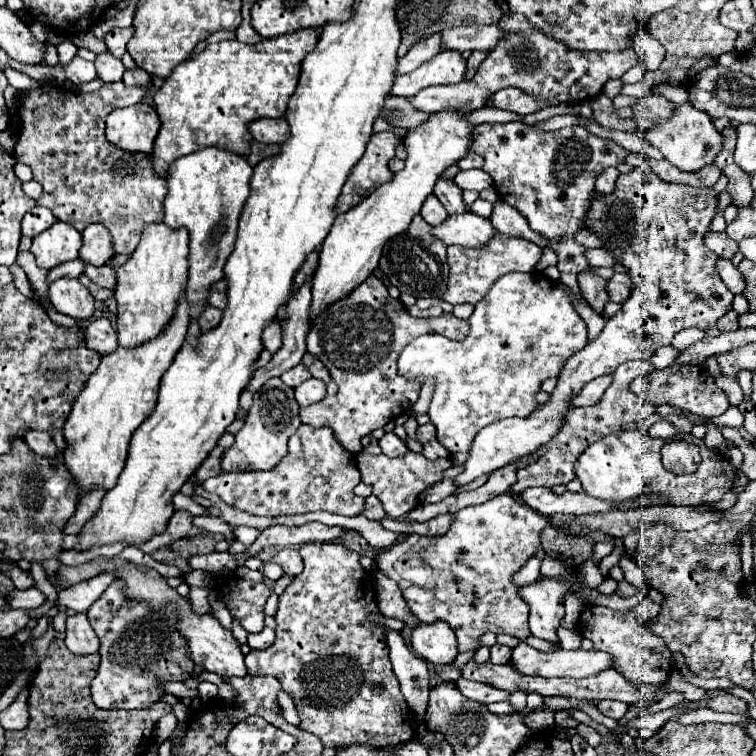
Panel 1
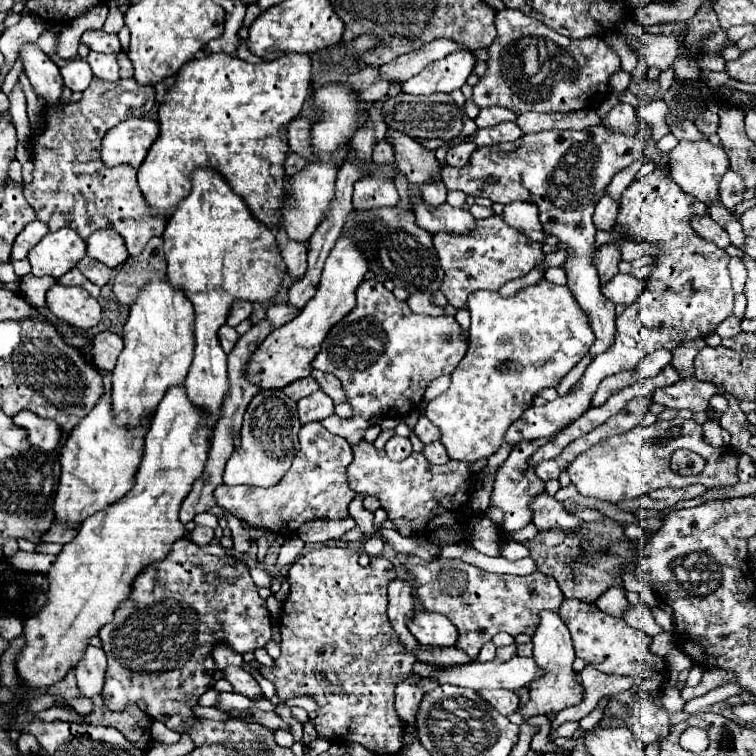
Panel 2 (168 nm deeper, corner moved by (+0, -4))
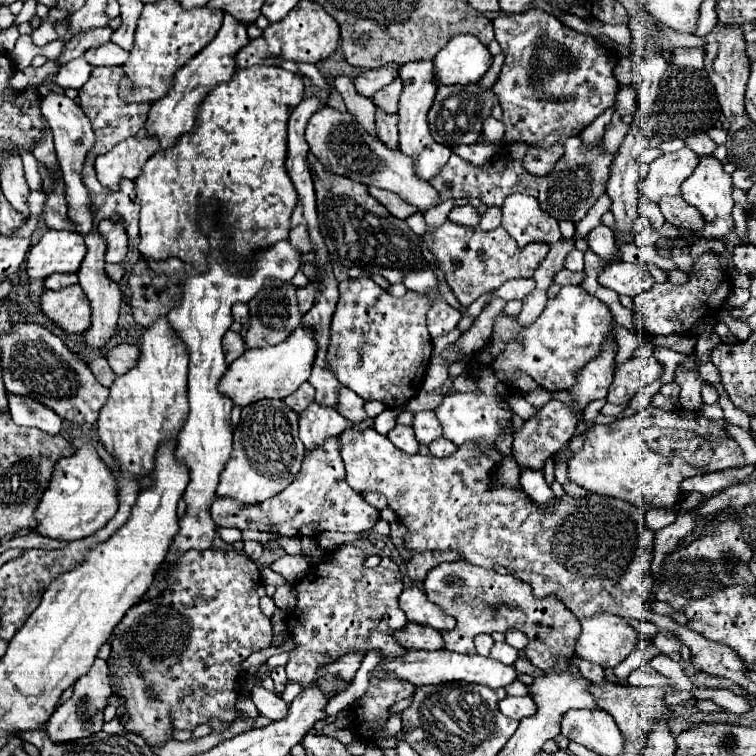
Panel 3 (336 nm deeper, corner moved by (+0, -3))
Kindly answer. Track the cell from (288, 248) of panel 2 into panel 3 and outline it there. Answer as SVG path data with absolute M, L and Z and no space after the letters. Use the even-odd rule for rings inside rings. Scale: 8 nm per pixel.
M300 204L294 208L292 218L290 218L290 236L288 236L288 242L300 254L312 252L312 244L310 244L310 238L308 238L308 228L306 228L306 222L302 220L302 208L300 208Z

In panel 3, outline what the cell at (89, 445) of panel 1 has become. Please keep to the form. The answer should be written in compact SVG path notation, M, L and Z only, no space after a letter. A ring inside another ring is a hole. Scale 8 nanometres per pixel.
M96 426L88 428L84 438L84 444L72 456L56 462L50 486L38 504L36 532L42 532L50 538L68 542L82 540L104 528L118 512L118 480L112 468L98 454L98 446L102 446L102 442L98 440Z

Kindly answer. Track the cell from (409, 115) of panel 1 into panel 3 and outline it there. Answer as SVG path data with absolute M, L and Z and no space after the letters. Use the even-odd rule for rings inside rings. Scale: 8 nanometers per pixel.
M468 84L468 88L438 86L434 104L430 106L430 112L428 112L428 124L434 140L450 148L458 144L474 144L482 130L482 120L490 114L490 108L494 104L498 104L496 96L490 90L482 92L476 84Z

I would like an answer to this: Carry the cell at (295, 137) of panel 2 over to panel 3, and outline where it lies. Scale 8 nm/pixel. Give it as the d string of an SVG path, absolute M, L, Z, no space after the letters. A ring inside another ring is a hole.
M322 108L312 114L306 126L306 142L310 146L310 152L320 160L324 168L360 184L396 192L404 202L418 208L420 214L440 204L440 194L430 184L422 184L414 176L414 164L410 164L410 158L402 156L402 152L390 152L378 138L368 136L350 112Z

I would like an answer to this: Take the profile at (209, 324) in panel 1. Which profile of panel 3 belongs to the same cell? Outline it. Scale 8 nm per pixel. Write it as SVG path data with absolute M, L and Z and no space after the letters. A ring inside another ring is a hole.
M228 330L224 334L224 354L226 354L226 362L232 364L240 354L244 352L244 340L240 334Z

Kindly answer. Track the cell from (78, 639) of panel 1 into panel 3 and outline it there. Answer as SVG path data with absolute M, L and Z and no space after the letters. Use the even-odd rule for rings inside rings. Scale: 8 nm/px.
M96 658L90 672L74 682L74 692L72 692L70 700L66 700L62 706L58 706L56 712L50 716L50 720L46 722L46 732L50 734L50 738L54 742L70 742L70 740L78 740L82 736L90 736L90 734L98 732L104 724L102 710L106 708L106 698L110 694L112 694L112 688L110 688L110 680L108 680L106 660Z

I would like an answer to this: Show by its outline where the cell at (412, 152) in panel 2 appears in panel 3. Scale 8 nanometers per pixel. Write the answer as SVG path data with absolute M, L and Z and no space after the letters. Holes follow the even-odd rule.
M376 112L376 130L378 138L384 142L386 148L396 150L398 146L398 116L386 116L384 112Z

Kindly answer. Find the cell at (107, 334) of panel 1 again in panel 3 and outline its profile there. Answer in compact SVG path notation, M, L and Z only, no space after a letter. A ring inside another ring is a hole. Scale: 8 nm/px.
M116 344L108 356L106 356L110 368L114 370L114 374L122 374L126 372L126 368L130 368L130 364L134 364L134 360L138 360L138 346L134 344Z

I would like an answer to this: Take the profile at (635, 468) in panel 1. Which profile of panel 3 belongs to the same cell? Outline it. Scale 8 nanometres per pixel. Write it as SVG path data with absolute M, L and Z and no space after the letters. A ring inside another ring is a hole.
M648 406L646 410L636 412L630 418L612 422L612 426L608 424L608 426L590 428L582 450L568 462L568 478L588 492L612 496L612 498L632 502L648 510L648 508L666 508L666 506L676 504L678 500L676 490L684 478L690 478L694 474L708 474L708 472L718 472L726 468L746 466L742 448L738 448L738 444L730 440L724 432L724 420L710 422L702 416L688 416L688 414L684 416L684 414L686 412L664 412L660 408ZM648 426L688 428L692 432L706 436L712 444L714 460L710 460L710 464L704 468L694 468L686 464L682 458L666 458L666 456L652 452L646 440L642 440L642 430Z

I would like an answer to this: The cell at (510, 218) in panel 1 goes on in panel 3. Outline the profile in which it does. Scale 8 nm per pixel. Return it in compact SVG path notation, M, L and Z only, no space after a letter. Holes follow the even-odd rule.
M528 194L508 196L502 206L502 226L518 244L546 242L554 244L560 240L558 222L540 210L538 200Z

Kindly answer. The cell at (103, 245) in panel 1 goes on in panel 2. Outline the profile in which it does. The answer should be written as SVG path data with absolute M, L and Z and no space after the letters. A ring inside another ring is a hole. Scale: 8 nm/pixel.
M106 229L106 231L96 231L88 237L88 255L106 267L118 267L126 261L128 251L124 247L124 241L118 233Z

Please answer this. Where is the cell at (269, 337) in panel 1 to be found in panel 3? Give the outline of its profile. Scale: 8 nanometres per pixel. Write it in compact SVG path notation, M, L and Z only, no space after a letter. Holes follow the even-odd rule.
M308 284L306 288L298 288L296 290L296 298L298 298L298 310L300 314L306 314L310 310L310 304L314 302L314 292L316 292L316 284Z

